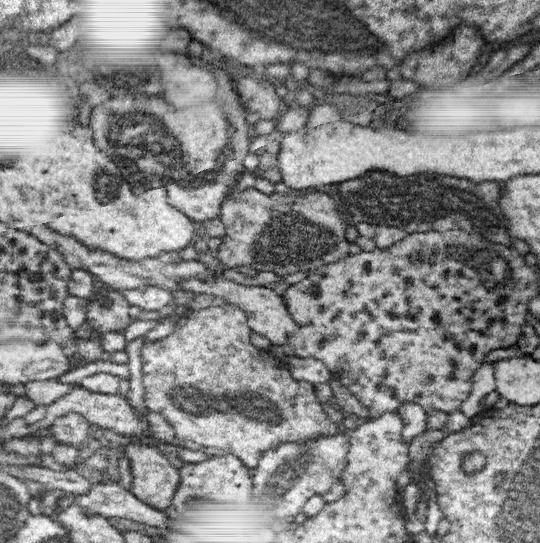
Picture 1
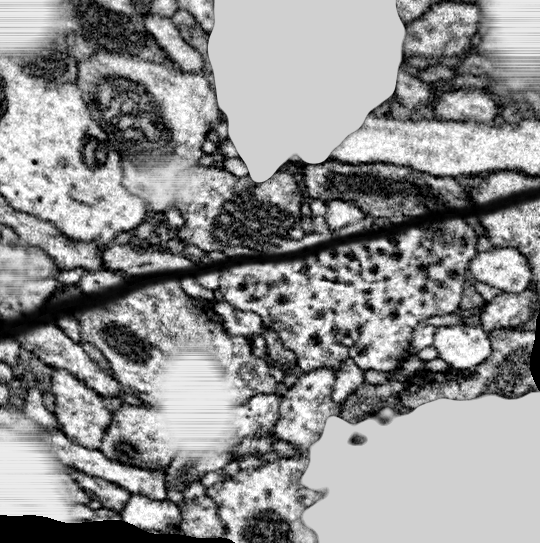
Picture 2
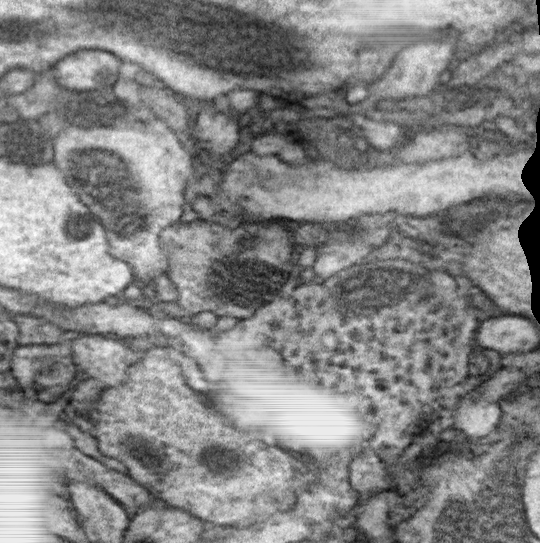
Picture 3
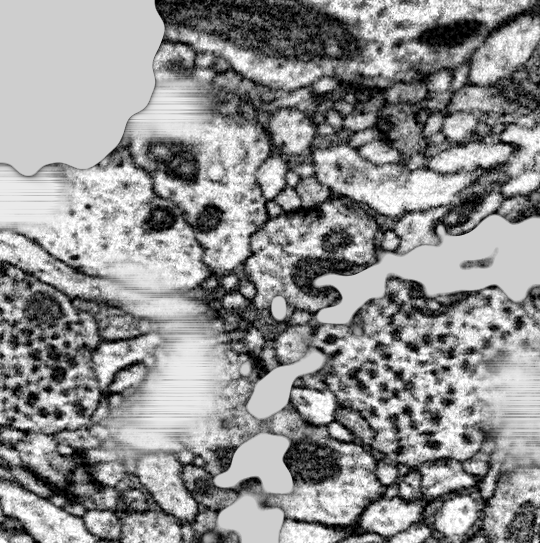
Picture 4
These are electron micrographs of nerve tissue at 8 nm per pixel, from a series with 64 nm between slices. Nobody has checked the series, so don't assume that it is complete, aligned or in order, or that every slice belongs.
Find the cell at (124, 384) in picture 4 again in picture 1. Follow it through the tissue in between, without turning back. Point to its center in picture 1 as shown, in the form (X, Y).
(108, 312)

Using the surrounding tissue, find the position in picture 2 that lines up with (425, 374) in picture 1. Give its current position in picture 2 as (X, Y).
(360, 326)

